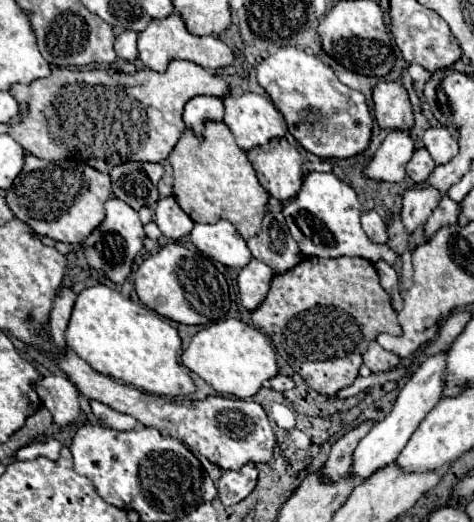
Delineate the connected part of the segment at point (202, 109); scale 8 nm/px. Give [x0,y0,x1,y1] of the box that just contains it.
[182,95,224,139]

